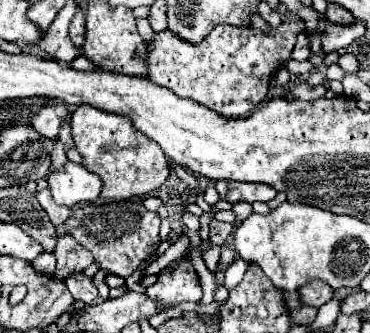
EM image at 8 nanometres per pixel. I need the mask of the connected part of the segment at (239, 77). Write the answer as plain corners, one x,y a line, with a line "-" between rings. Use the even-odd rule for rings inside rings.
287,16
277,28
269,28
269,32
247,28
247,32
241,34
241,28
219,24
199,44
179,40
179,36
173,36
169,30
153,32
153,38
147,42
145,58
149,64
149,80
209,106
225,118
243,118
265,100
271,74
289,60
297,34
303,30
305,22
301,18

